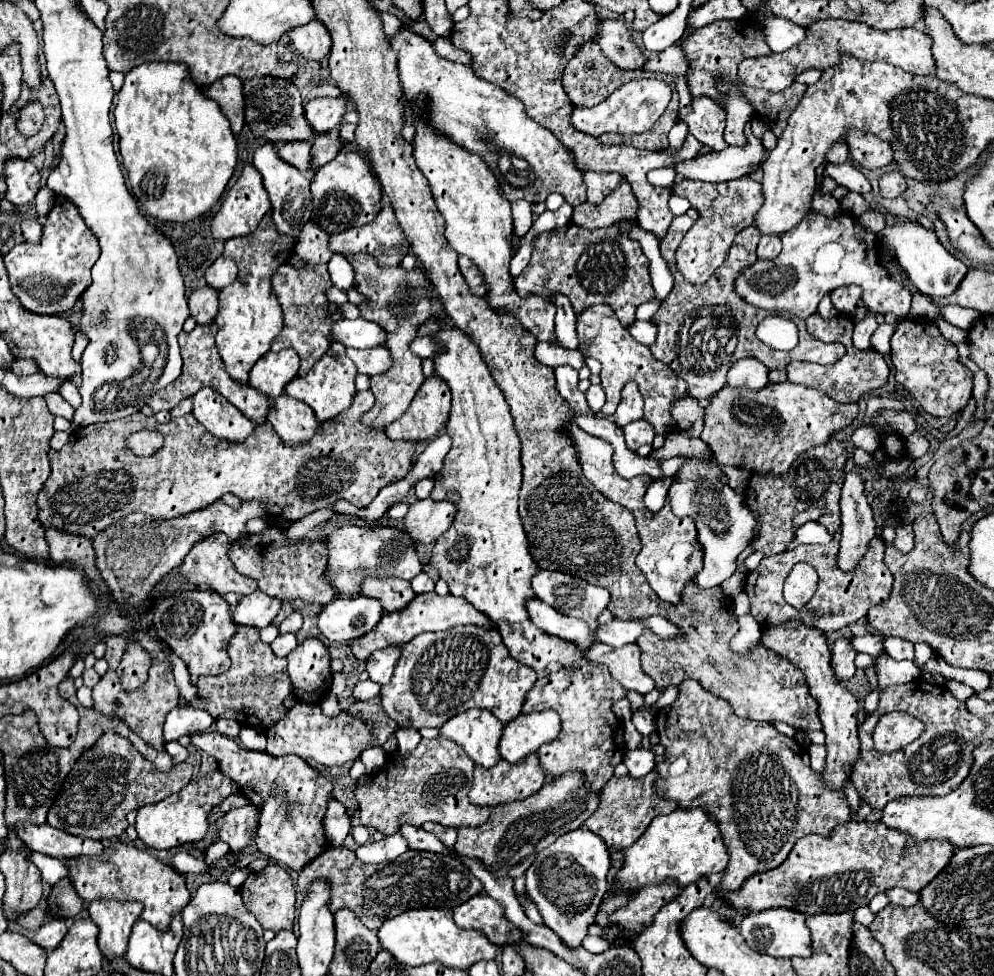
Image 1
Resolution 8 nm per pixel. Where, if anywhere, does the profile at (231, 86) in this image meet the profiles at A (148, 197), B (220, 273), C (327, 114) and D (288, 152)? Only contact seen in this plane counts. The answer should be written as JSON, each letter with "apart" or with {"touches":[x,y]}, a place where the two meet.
{"A":{"touches":[220,110]},"B":"apart","C":"apart","D":"apart"}

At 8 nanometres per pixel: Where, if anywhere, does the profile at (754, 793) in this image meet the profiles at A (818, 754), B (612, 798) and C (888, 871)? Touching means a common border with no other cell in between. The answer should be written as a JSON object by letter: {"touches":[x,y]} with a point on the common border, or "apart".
{"A":{"touches":[809,763]},"B":{"touches":[659,793]},"C":{"touches":[790,852]}}

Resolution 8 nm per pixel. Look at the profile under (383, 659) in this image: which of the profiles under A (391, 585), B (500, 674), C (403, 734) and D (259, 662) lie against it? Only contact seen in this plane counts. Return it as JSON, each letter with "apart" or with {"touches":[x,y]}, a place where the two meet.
{"A":"apart","B":{"touches":[394,668]},"C":"apart","D":"apart"}

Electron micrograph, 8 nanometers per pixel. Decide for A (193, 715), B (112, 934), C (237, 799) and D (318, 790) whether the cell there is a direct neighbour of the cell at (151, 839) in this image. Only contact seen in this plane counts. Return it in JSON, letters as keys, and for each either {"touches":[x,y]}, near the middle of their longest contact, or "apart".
{"A":"apart","B":"apart","C":{"touches":[228,796]},"D":{"touches":[230,778]}}

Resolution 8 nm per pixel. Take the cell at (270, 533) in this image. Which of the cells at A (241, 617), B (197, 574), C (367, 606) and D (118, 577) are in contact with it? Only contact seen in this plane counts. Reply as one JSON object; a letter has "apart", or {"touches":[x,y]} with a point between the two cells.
{"A":{"touches":[269,595]},"B":{"touches":[237,569]},"C":{"touches":[330,601]},"D":{"touches":[239,537]}}

